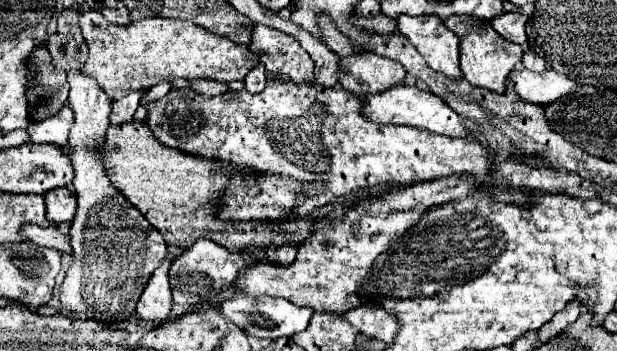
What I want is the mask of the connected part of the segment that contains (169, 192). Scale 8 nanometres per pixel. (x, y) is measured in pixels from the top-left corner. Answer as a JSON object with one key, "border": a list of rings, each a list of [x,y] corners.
{"border":[[[130,121],[124,123],[120,127],[110,127],[108,129],[108,141],[104,145],[106,151],[106,175],[112,179],[112,185],[126,195],[126,199],[138,207],[138,211],[148,219],[148,223],[152,227],[156,227],[162,235],[166,245],[176,245],[180,249],[190,247],[198,237],[210,239],[218,245],[222,245],[228,251],[266,251],[270,247],[282,247],[282,245],[292,245],[298,247],[300,243],[304,243],[304,239],[310,239],[312,227],[316,225],[314,217],[300,217],[300,219],[274,219],[274,221],[224,221],[220,217],[216,217],[218,207],[224,201],[224,195],[228,191],[230,179],[232,181],[240,181],[240,183],[254,183],[256,181],[256,173],[242,169],[242,167],[232,167],[232,163],[228,165],[228,161],[216,161],[216,159],[204,159],[198,155],[190,155],[184,151],[176,151],[170,147],[164,147],[150,131],[150,127],[146,123],[138,123],[138,121]]]}

